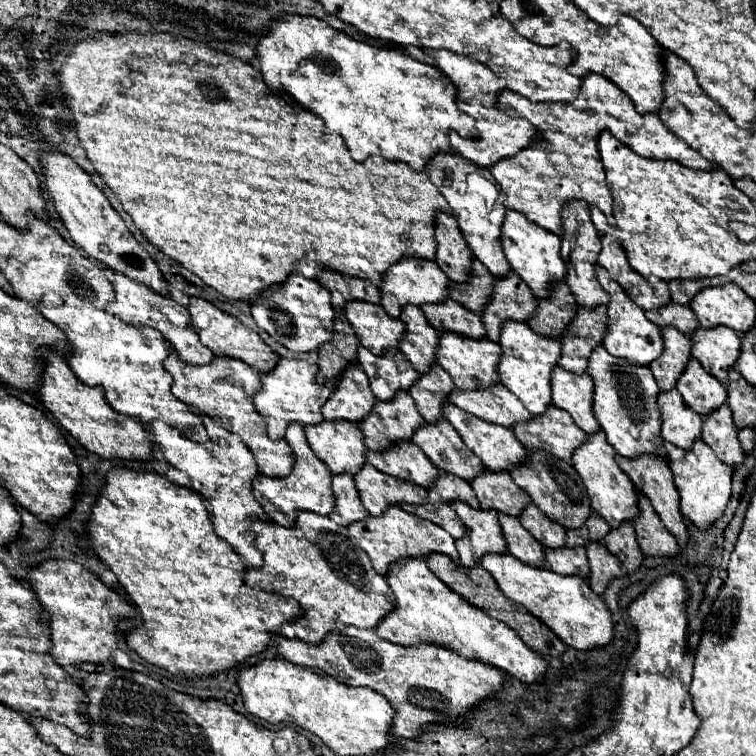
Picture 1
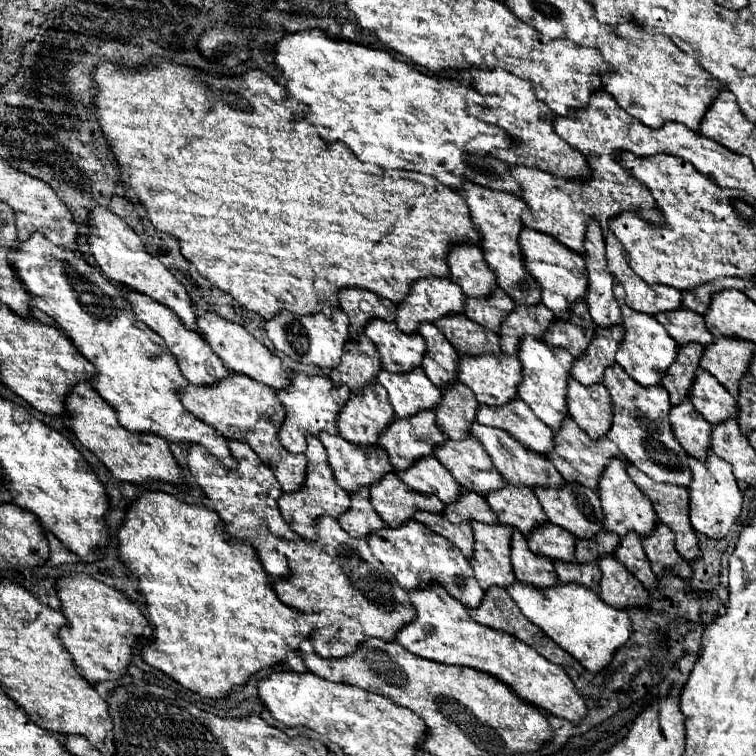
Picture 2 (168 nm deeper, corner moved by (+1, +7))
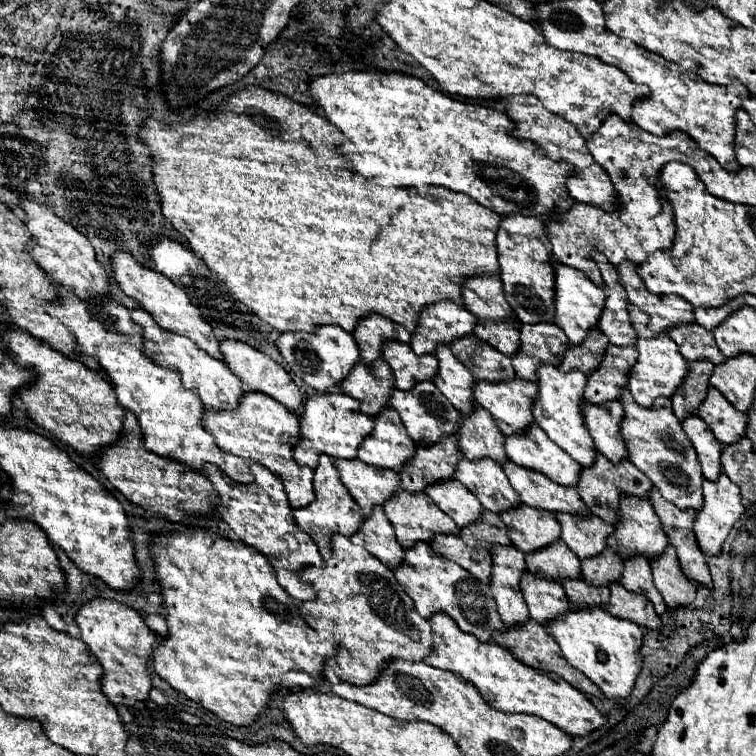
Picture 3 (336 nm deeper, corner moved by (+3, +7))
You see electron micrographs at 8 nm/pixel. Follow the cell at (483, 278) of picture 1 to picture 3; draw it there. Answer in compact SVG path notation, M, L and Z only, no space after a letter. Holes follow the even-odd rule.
M479 322L475 326L475 336L483 338L489 346L503 350L511 358L515 354L515 346L519 346L519 328L511 322Z

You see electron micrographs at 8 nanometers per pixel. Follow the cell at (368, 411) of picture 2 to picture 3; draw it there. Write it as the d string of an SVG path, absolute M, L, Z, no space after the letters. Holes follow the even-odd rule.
M385 408L373 418L373 434L367 436L359 448L359 460L375 466L401 472L403 466L415 456L415 442L409 440L407 430L395 410Z

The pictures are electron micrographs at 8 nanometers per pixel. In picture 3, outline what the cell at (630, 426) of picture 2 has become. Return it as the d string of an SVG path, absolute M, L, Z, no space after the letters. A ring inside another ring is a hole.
M629 390L621 392L621 404L625 408L625 420L621 426L621 434L627 442L629 460L649 476L649 480L655 484L655 488L663 494L665 500L675 504L681 510L703 508L703 474L699 470L699 460L695 454L695 448L691 446L691 440L687 434L683 434L681 422L675 418L671 410L669 398L657 398L653 408L641 408L631 398Z

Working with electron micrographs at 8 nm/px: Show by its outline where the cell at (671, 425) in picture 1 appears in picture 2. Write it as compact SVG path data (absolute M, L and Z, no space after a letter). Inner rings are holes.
M685 398L685 402L677 406L671 406L669 420L671 420L673 434L679 440L679 444L685 448L685 452L699 460L705 460L709 450L709 434L713 426L705 422L701 414L697 414L689 398Z

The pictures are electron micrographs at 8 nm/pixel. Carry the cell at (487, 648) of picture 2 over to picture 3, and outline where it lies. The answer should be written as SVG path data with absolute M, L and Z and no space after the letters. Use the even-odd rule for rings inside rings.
M435 614L431 618L431 628L435 654L427 656L425 662L433 668L453 672L455 676L477 686L479 694L495 710L539 716L555 724L569 736L587 736L591 730L597 730L605 724L603 714L589 702L589 698L581 690L575 690L565 680L551 680L545 672L527 668L523 662L515 660L509 650L503 650L493 642L477 642L473 634L463 634L447 614Z

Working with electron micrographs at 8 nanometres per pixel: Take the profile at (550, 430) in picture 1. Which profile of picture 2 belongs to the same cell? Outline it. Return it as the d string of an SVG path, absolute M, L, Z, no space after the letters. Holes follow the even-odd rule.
M571 416L561 424L561 430L557 430L557 434L553 434L553 446L555 448L549 454L545 454L545 458L555 464L555 468L561 472L561 476L565 480L569 480L569 482L577 480L579 484L583 484L587 488L593 488L593 490L597 488L601 472L607 466L607 462L609 462L611 456L619 456L621 460L625 460L625 456L621 456L621 452L617 450L617 446L613 446L613 442L609 442L605 436L601 436L597 440L591 440L577 426L577 422Z

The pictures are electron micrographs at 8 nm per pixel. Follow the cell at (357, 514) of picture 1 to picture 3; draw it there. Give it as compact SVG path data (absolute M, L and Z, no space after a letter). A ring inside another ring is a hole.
M375 508L371 518L363 520L361 530L351 536L351 542L363 546L369 554L379 558L391 570L403 560L403 548L399 546L395 530L387 520L383 508Z

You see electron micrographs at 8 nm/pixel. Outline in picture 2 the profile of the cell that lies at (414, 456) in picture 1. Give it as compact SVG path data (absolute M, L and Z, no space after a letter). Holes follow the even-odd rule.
M421 458L421 462L413 462L413 466L409 466L409 470L393 470L409 488L417 490L417 492L429 492L435 494L437 498L441 498L441 502L451 504L457 500L457 496L461 494L461 486L455 482L455 478L449 474L449 470L437 460L437 458Z

